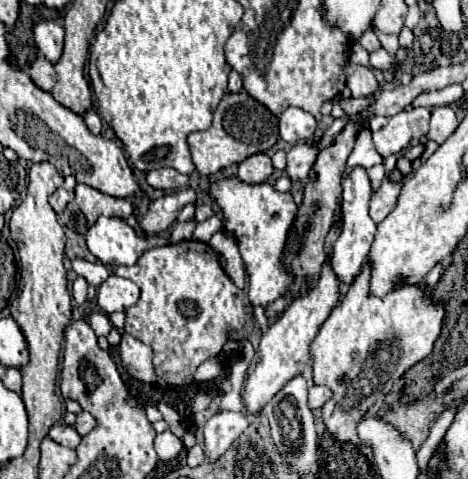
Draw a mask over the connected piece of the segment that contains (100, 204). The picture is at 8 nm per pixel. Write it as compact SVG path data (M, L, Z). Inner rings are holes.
M77 185L75 187L75 205L85 215L87 225L93 225L99 215L127 219L133 213L131 199L111 197L111 195L105 195L101 191L89 187L89 185Z

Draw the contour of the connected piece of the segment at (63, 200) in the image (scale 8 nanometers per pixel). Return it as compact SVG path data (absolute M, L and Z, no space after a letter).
M59 187L53 195L51 195L51 199L49 199L49 203L51 203L51 207L53 207L53 211L55 213L61 213L63 209L67 206L69 201L74 200L74 191L65 191L63 187Z

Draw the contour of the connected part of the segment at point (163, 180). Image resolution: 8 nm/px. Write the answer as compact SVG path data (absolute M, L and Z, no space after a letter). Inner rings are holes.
M165 167L165 169L155 169L155 171L149 171L147 173L147 183L155 189L163 189L163 191L175 191L179 187L185 187L189 181L187 175L171 169L171 167Z

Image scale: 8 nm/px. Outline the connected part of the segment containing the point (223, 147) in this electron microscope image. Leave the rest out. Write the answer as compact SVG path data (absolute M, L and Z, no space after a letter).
M245 91L241 93L227 93L213 115L213 125L207 131L191 133L187 137L191 157L195 163L195 171L199 175L213 175L217 171L223 171L231 165L239 165L243 159L247 159L253 153L265 153L269 151L279 139L277 131L277 117L271 115L263 105L259 105L255 99L251 99Z

